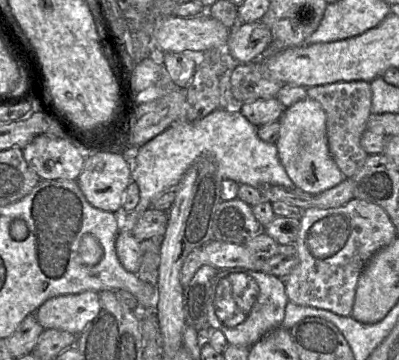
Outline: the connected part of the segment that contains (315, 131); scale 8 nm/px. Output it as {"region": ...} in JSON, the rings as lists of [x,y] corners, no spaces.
{"region":[[[307,96],[286,108],[278,121],[280,130],[275,142],[278,157],[297,188],[307,193],[319,194],[338,185],[346,178],[329,151],[326,114],[318,101]]]}

